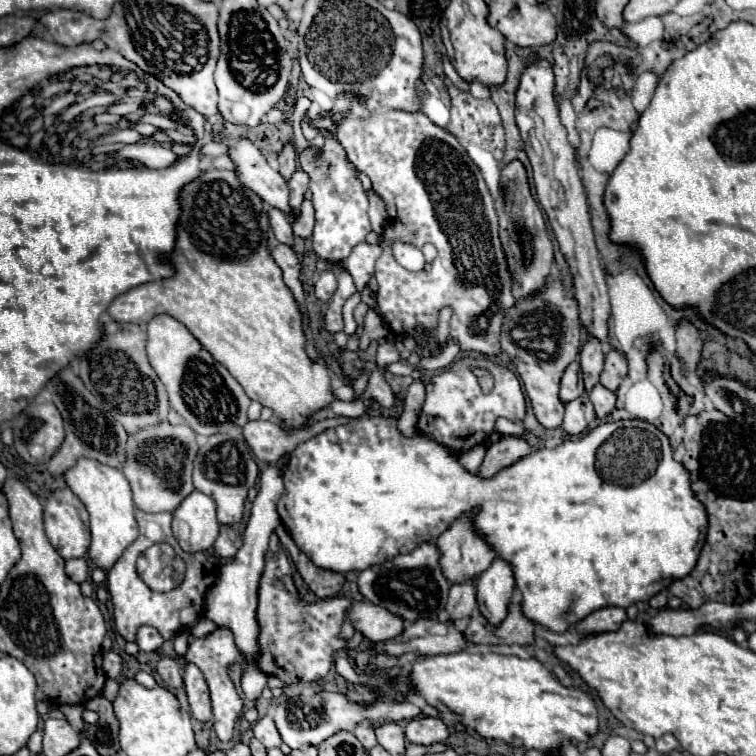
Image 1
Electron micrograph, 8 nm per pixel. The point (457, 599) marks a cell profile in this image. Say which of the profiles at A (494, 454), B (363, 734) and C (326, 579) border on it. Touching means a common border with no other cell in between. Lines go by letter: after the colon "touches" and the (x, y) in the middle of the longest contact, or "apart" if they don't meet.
A: apart
B: apart
C: apart

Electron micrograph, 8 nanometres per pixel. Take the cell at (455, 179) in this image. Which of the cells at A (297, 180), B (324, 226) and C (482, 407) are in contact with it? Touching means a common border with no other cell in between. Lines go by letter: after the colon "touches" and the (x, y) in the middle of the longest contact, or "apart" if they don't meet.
A: apart
B: touches (345, 153)
C: touches (478, 354)

